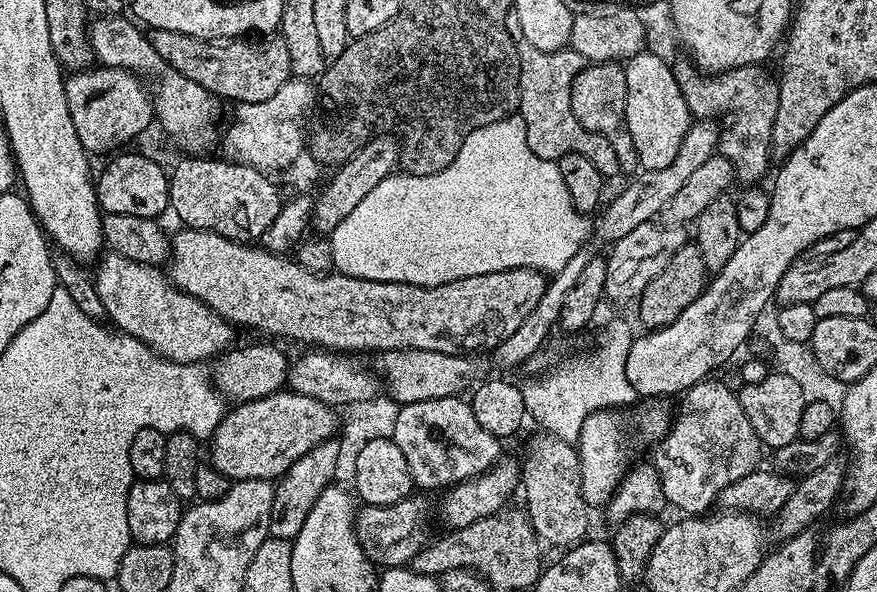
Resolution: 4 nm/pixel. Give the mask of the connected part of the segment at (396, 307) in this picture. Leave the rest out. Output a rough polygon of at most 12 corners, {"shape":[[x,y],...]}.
{"shape":[[185,227],[170,279],[233,326],[360,354],[480,354],[545,273],[429,288]]}

